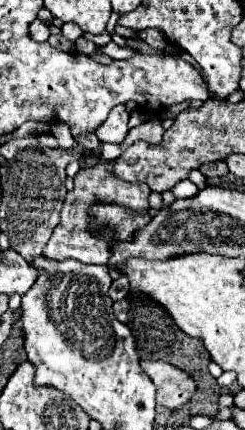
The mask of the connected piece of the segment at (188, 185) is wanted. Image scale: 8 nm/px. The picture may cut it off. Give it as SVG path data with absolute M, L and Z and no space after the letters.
M184 179L184 181L178 181L178 185L174 185L172 193L176 199L188 199L198 193L198 187L190 179Z

